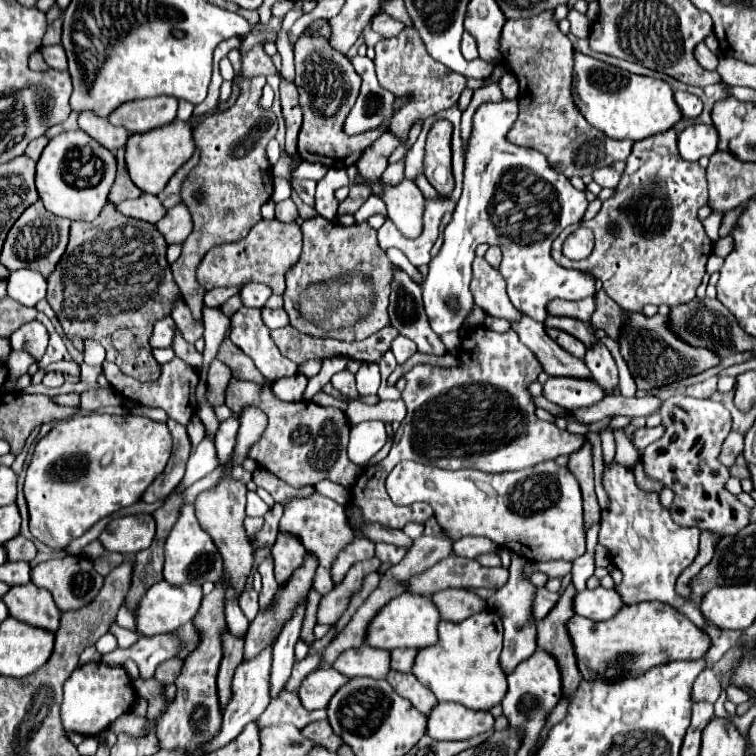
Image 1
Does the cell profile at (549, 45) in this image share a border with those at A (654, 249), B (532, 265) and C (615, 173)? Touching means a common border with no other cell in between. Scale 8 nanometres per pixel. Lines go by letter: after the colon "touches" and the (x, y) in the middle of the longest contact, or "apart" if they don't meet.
A: touches (630, 152)
B: touches (532, 148)
C: touches (607, 165)

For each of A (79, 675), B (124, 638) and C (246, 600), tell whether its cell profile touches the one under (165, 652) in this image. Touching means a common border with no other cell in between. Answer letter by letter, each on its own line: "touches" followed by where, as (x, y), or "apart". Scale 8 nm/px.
A: touches (110, 664)
B: touches (129, 645)
C: apart

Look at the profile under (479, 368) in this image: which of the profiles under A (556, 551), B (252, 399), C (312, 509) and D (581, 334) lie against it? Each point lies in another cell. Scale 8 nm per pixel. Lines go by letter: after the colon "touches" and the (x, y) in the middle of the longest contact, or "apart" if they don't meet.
A: touches (448, 469)
B: touches (355, 479)
C: touches (345, 514)
D: apart

